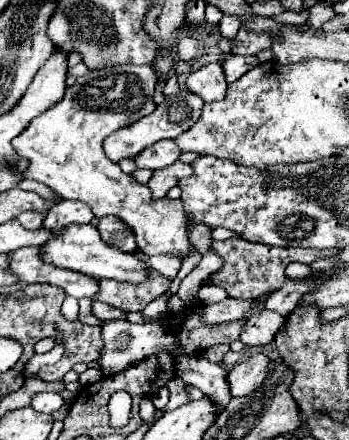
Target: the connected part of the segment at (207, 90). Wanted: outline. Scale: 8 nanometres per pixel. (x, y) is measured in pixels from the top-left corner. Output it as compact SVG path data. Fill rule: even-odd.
M207 64L207 66L191 72L187 76L185 86L193 94L201 96L205 100L205 104L223 100L225 98L225 92L227 92L227 82L225 82L221 64Z

